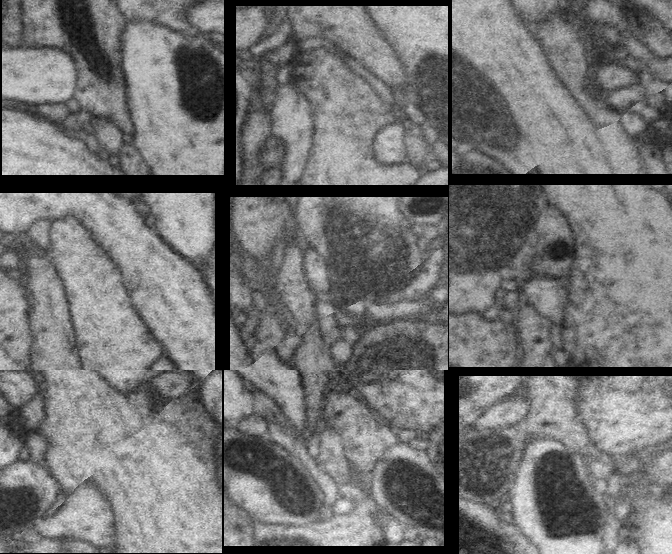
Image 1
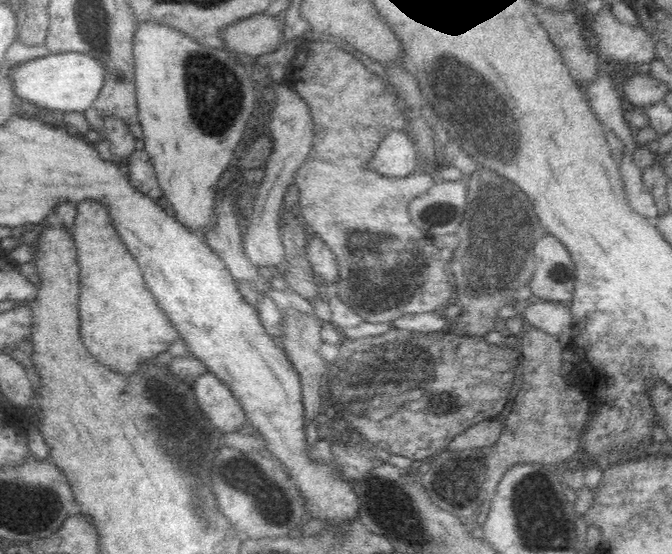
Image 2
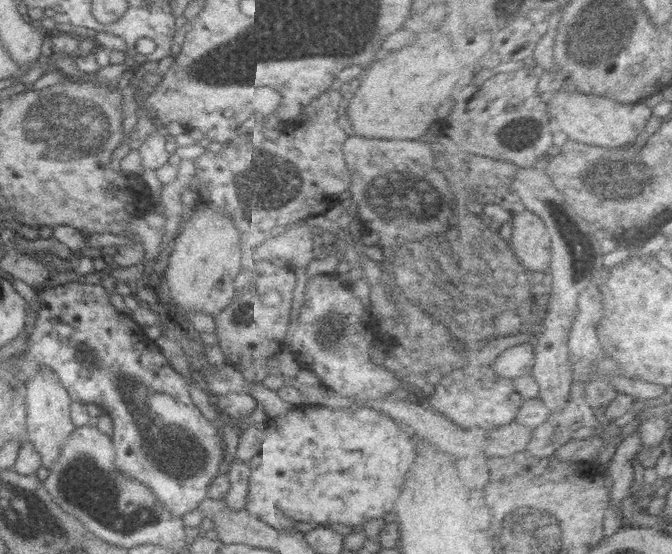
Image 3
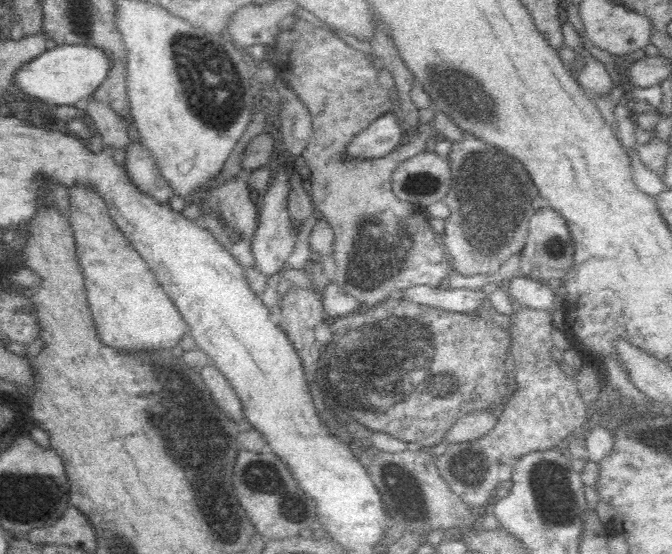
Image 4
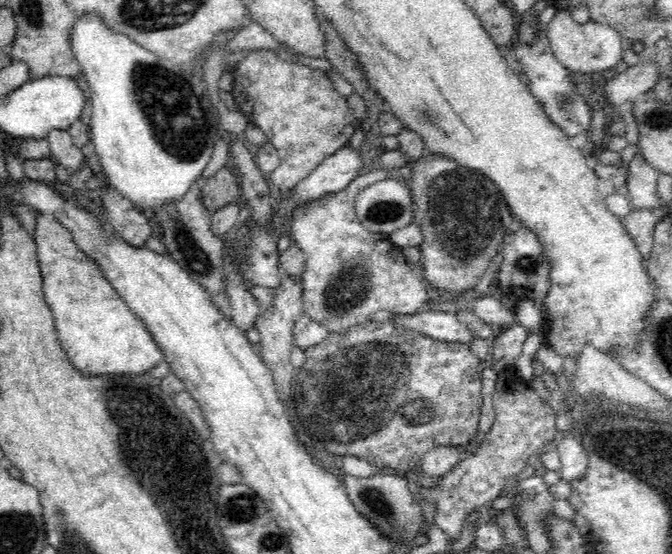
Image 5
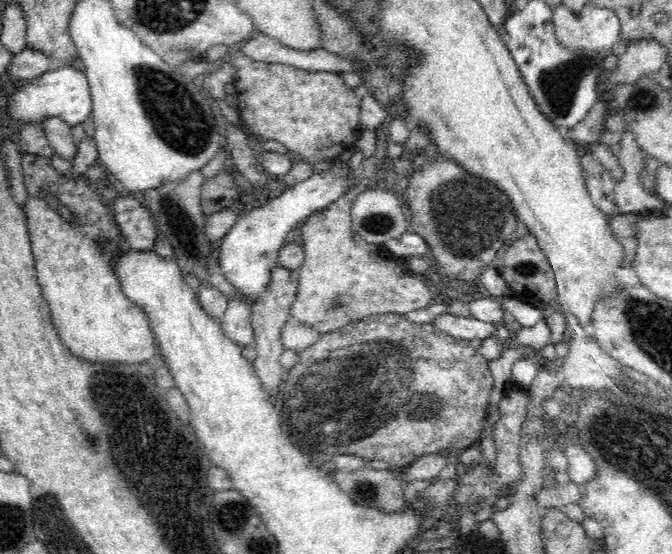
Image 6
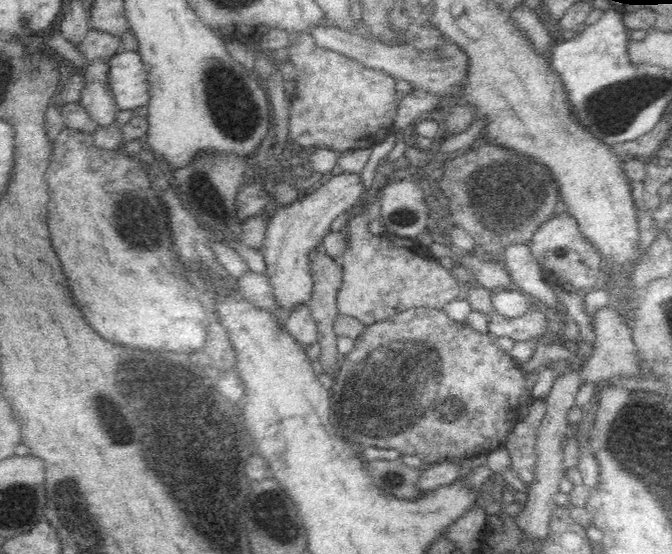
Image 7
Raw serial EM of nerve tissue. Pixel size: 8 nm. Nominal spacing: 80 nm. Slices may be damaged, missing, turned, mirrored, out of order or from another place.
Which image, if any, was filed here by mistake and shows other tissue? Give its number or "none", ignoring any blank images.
3

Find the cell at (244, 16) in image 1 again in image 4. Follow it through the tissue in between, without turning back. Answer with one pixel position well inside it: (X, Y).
(253, 25)

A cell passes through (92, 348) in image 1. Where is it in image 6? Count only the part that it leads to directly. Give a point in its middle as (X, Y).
(73, 258)

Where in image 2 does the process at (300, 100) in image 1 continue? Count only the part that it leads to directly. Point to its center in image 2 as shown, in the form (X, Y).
(291, 124)

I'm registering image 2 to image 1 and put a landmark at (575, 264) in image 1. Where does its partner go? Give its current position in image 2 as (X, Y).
(577, 288)

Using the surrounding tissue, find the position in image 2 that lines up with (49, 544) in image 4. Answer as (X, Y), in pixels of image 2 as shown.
(46, 553)

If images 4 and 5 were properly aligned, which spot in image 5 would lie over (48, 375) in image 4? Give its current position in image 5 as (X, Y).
(24, 414)

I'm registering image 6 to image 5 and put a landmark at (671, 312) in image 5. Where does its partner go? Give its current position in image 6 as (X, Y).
(657, 303)

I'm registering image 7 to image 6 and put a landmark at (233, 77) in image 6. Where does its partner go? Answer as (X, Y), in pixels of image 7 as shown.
(293, 62)

